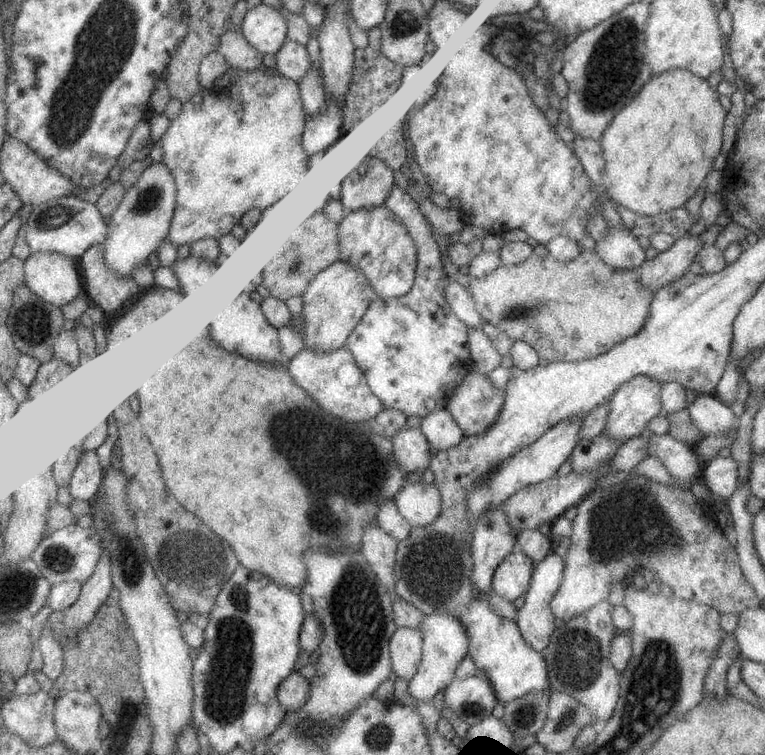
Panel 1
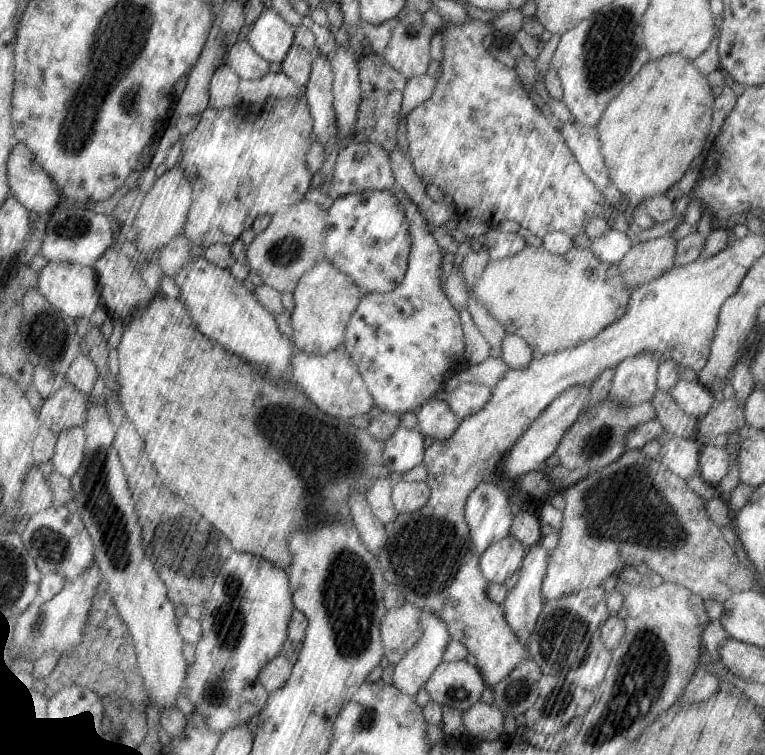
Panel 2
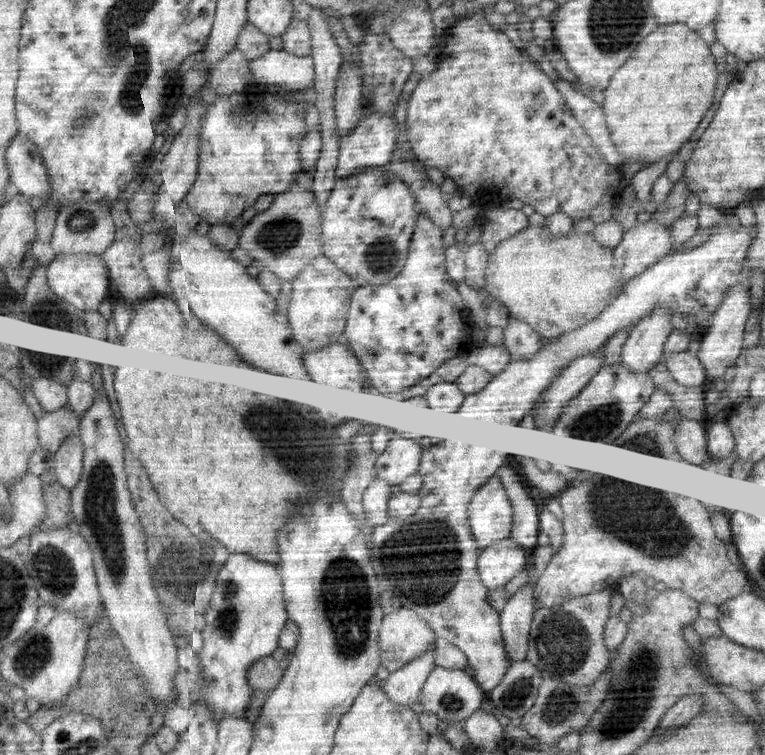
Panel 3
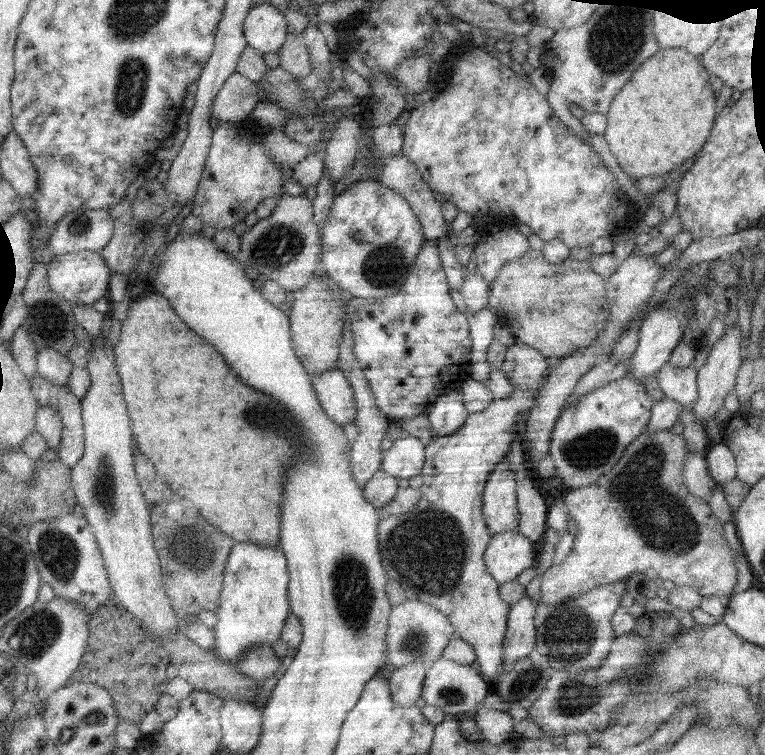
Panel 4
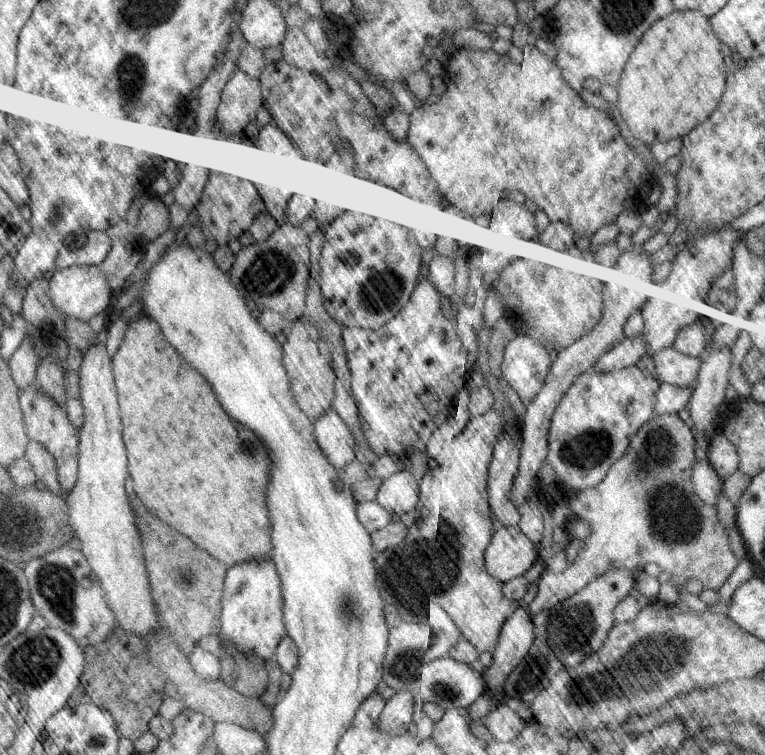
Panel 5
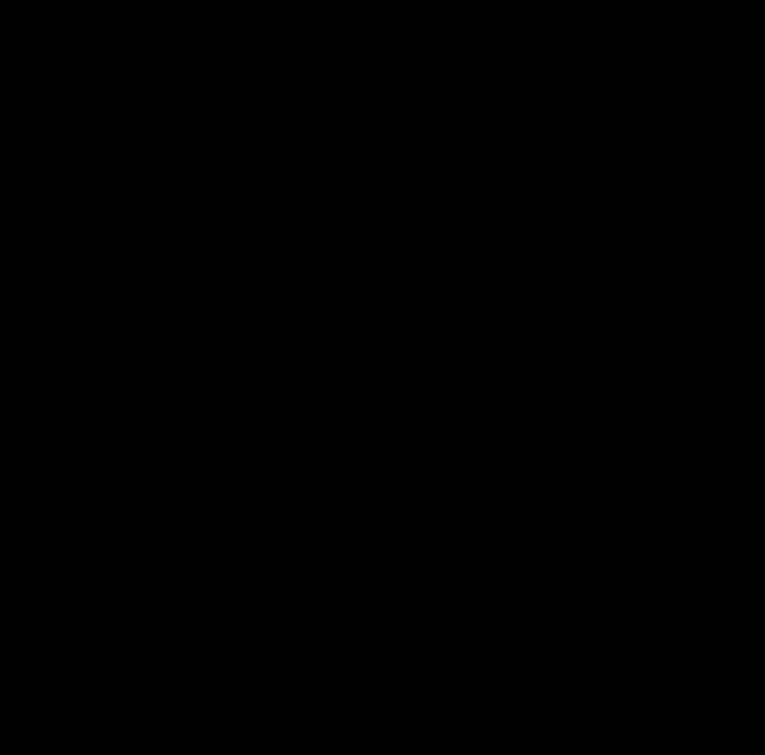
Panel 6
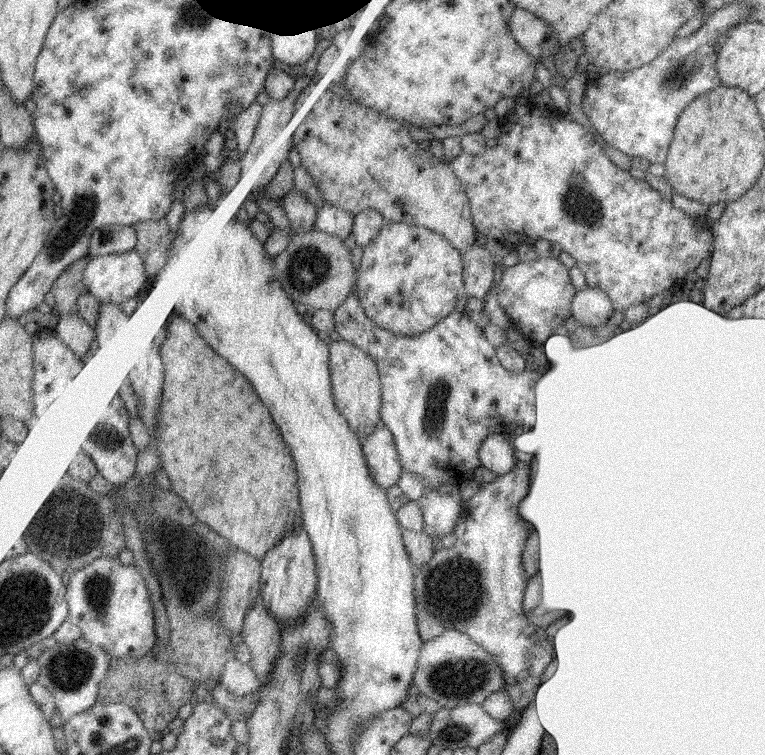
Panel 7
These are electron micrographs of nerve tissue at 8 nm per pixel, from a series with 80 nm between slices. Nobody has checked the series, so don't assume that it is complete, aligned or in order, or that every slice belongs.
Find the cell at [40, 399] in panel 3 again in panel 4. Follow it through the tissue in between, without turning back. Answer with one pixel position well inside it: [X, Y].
[53, 367]

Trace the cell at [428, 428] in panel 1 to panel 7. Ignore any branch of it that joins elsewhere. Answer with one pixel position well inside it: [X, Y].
[495, 455]

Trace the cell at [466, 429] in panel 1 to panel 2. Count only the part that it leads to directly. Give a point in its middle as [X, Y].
[467, 399]

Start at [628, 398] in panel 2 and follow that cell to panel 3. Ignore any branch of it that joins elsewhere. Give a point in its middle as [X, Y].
[644, 347]

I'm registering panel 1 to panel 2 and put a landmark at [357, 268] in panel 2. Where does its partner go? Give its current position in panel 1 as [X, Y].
[364, 276]

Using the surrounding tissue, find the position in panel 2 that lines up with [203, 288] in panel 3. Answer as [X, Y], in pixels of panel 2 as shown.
[203, 302]

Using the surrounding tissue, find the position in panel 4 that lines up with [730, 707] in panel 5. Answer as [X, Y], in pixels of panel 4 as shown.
[730, 713]

